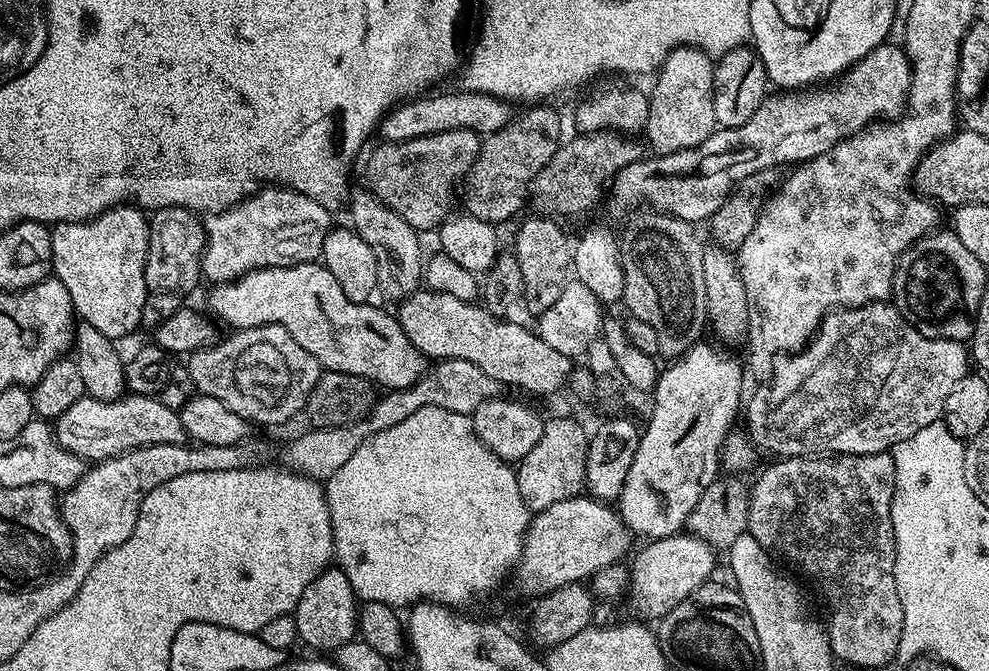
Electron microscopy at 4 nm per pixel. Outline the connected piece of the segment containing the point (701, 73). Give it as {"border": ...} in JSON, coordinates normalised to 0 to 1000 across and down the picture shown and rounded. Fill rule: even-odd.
{"border":[[[683,72],[662,109],[663,127],[655,145],[655,180],[651,197],[664,228],[705,221],[726,186],[722,176],[721,85],[711,72]]]}

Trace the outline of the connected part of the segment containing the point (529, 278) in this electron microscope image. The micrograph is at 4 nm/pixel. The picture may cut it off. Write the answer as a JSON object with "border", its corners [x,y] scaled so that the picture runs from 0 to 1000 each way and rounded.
{"border":[[[535,320],[535,328],[522,346],[522,370],[520,380],[524,385],[524,396],[528,402],[530,422],[529,452],[539,468],[556,462],[568,432],[576,420],[576,358],[565,340],[561,326],[552,322]]]}

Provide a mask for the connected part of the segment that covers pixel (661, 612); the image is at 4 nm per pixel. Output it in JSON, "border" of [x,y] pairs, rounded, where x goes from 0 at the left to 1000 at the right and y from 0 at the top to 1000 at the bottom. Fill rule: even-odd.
{"border":[[[685,796],[668,805],[655,805],[652,812],[652,817],[644,826],[643,836],[638,836],[637,841],[639,855],[637,896],[639,894],[640,909],[647,917],[644,920],[660,918],[660,921],[666,921],[671,918],[677,909],[681,909],[681,903],[686,903],[686,897],[698,891],[698,885],[702,885],[702,879],[706,879],[706,873],[715,870],[721,863],[720,851],[724,846],[725,824],[717,811],[710,808],[704,799]]]}

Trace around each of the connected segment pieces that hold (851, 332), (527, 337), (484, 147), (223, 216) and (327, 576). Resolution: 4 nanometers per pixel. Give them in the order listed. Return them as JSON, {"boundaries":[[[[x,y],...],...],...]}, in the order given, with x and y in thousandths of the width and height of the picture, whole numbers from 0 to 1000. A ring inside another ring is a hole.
{"boundaries":[[[[887,450],[885,453],[873,453],[867,459],[847,459],[837,466],[829,478],[828,489],[822,498],[820,507],[809,520],[808,525],[798,529],[796,534],[786,535],[781,544],[781,557],[760,592],[754,596],[754,620],[756,614],[756,641],[754,650],[759,657],[762,669],[769,675],[778,674],[781,683],[796,683],[799,680],[871,680],[872,677],[884,677],[901,671],[908,659],[920,653],[920,647],[928,647],[938,632],[945,632],[954,618],[954,601],[964,595],[967,577],[971,565],[981,548],[981,525],[972,508],[945,507],[936,504],[912,468],[901,450]]],[[[425,429],[401,459],[400,472],[407,495],[435,537],[476,539],[508,575],[522,575],[540,587],[558,587],[569,580],[578,559],[579,535],[553,514],[545,496],[501,471],[478,449]]],[[[538,158],[531,173],[523,171],[508,194],[488,204],[485,228],[467,280],[468,314],[492,334],[509,335],[509,328],[525,319],[536,298],[538,273],[566,222],[566,173],[558,161]]],[[[267,277],[248,292],[236,310],[215,316],[205,323],[206,383],[202,402],[207,419],[214,417],[215,425],[229,423],[233,417],[242,417],[250,405],[262,399],[288,399],[298,393],[314,393],[325,386],[328,356],[338,334],[337,317],[332,316],[317,295],[296,280]]],[[[342,844],[329,846],[328,854],[320,858],[317,867],[313,867],[313,873],[309,873],[305,891],[301,891],[301,903],[297,917],[301,933],[302,958],[321,966],[324,970],[321,973],[339,973],[340,967],[347,960],[361,952],[362,890],[354,873],[350,855]]]]}

